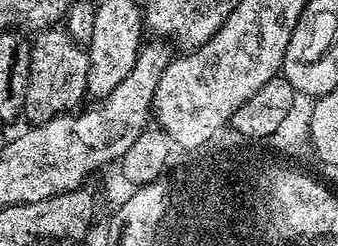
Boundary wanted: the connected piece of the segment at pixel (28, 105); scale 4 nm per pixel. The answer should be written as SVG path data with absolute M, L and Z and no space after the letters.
M68 29L44 31L38 42L32 43L33 59L29 69L24 117L33 124L76 111L86 101L89 92L89 51L69 35Z

